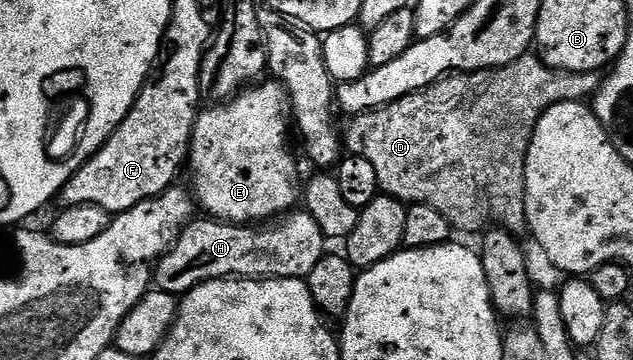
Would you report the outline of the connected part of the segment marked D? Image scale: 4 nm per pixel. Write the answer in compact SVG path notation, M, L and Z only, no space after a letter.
M526 54L520 56L515 62L511 62L502 68L486 68L480 72L463 72L460 74L450 74L444 80L425 88L422 92L412 92L409 96L399 98L390 104L384 104L382 108L374 108L372 112L363 112L359 116L354 116L348 122L349 133L344 133L343 144L352 155L365 156L371 166L375 166L375 178L379 178L379 189L386 196L394 196L396 200L401 200L407 206L410 204L422 204L431 206L447 218L447 222L458 233L477 232L488 229L490 226L500 226L510 234L517 234L517 231L526 227L525 223L525 163L527 154L531 146L531 137L539 118L553 104L563 102L588 101L597 95L597 89L601 87L603 76L601 72L564 72L547 67L541 61L541 57L536 54Z

